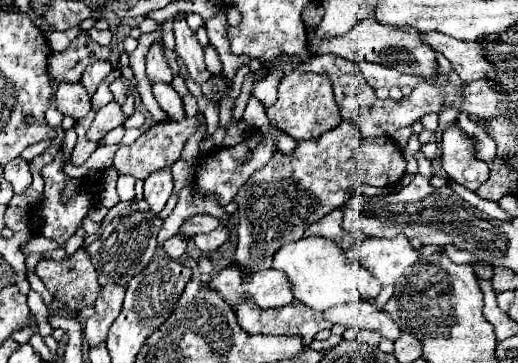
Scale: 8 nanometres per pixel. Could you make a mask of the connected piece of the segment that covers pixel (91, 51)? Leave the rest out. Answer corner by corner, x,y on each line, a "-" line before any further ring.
77,36
67,50
63,52
51,52
47,70
51,76
59,82
79,82
81,74
91,62
107,60
109,58
109,46
95,44
89,36

